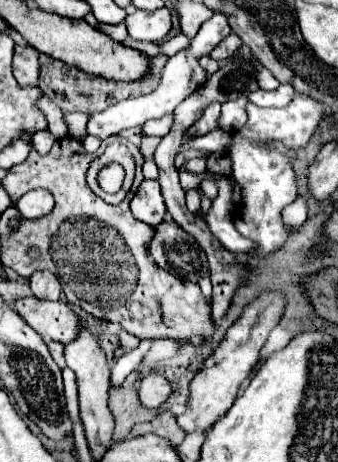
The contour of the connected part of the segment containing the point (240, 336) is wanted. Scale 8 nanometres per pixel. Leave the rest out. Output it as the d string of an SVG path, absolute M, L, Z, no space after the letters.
M262 292L252 304L248 304L240 316L240 320L230 326L226 338L222 344L216 348L216 352L204 362L202 370L194 376L190 382L190 398L188 398L188 410L178 416L178 426L186 432L192 434L198 428L200 430L210 430L214 422L218 422L228 408L232 406L240 384L250 376L250 370L258 362L258 352L264 346L270 330L278 324L280 316L284 312L284 300L276 292Z

